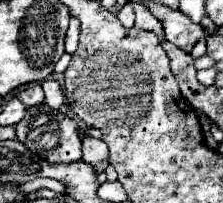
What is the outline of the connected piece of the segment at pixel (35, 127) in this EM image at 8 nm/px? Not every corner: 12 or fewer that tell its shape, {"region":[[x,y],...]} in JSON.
{"region":[[33,105],[17,139],[51,163],[81,159],[77,123]]}

